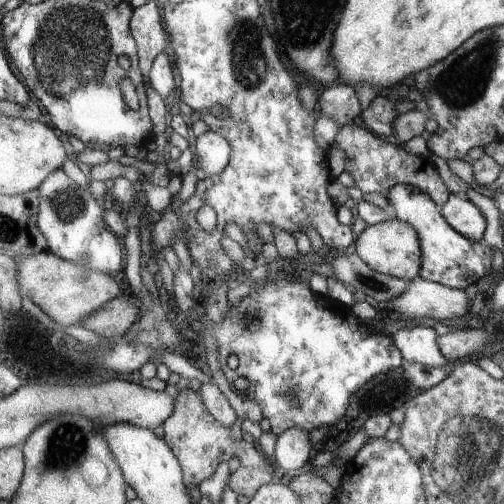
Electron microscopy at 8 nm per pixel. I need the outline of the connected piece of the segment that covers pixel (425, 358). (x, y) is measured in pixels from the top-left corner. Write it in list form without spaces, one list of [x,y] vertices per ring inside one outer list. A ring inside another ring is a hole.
[[[414,324],[404,330],[398,330],[394,334],[394,340],[397,341],[397,347],[401,355],[405,356],[407,362],[418,362],[424,366],[448,365],[449,362],[444,358],[437,345],[438,334],[432,327]]]

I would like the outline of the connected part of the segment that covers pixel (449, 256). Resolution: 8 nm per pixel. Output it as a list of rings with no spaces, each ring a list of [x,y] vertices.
[[[396,184],[388,190],[385,198],[394,210],[396,220],[407,222],[417,229],[421,241],[420,278],[464,291],[468,286],[476,285],[482,278],[492,273],[492,256],[496,252],[496,241],[491,239],[482,242],[473,241],[459,233],[449,221],[442,218],[440,207],[436,206],[425,192],[414,186]]]

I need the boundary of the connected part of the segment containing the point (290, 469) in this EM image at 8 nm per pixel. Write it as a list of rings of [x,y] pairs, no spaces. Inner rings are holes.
[[[290,428],[289,431],[278,435],[272,462],[277,462],[280,470],[294,475],[307,468],[306,462],[310,460],[310,452],[310,432],[302,428]]]

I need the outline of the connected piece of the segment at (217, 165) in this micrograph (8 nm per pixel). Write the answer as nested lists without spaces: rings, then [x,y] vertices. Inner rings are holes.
[[[212,129],[200,135],[194,146],[196,166],[201,170],[201,175],[216,176],[228,166],[232,147],[228,140]]]

